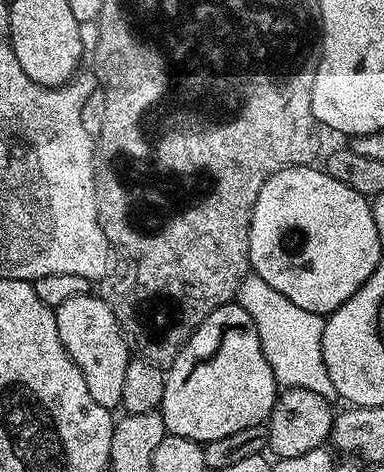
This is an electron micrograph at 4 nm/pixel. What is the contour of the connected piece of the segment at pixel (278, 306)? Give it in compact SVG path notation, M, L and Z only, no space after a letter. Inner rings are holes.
M248 274L241 282L237 302L245 314L253 318L253 326L257 326L257 338L261 338L261 350L265 354L265 362L269 362L269 370L273 370L276 385L280 389L313 390L313 394L321 394L321 398L334 401L335 387L329 379L329 370L325 370L325 358L321 354L324 317L301 310L301 306L293 306L285 294L277 294L265 278L254 274Z

